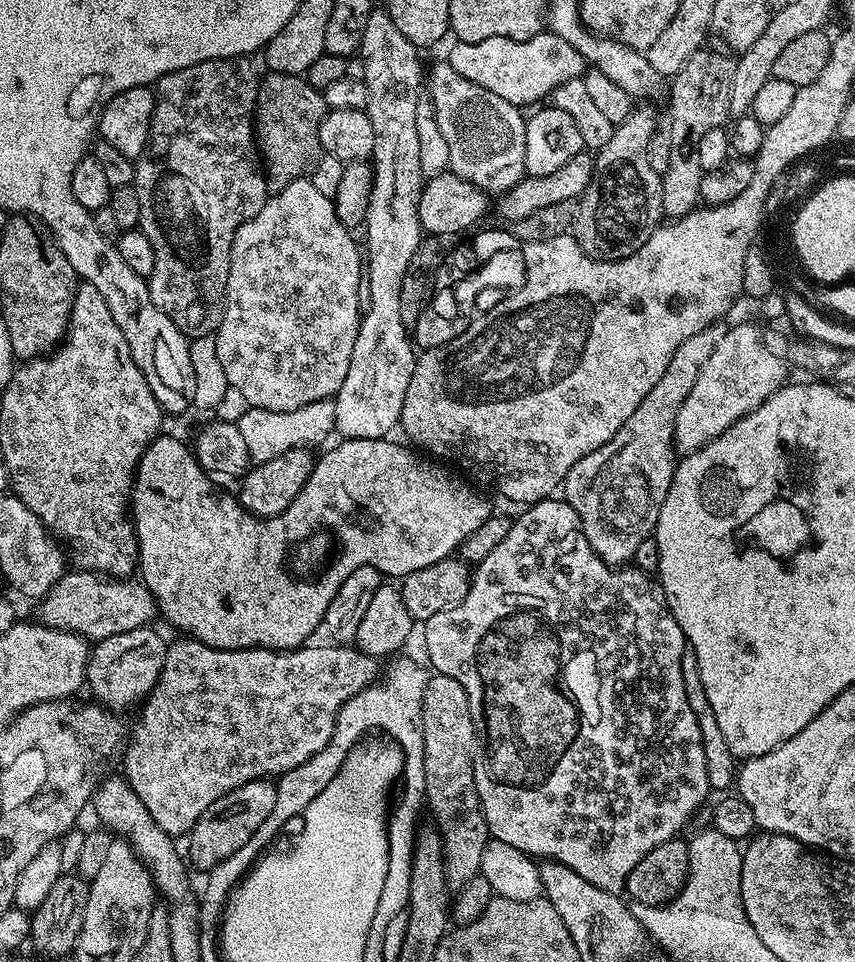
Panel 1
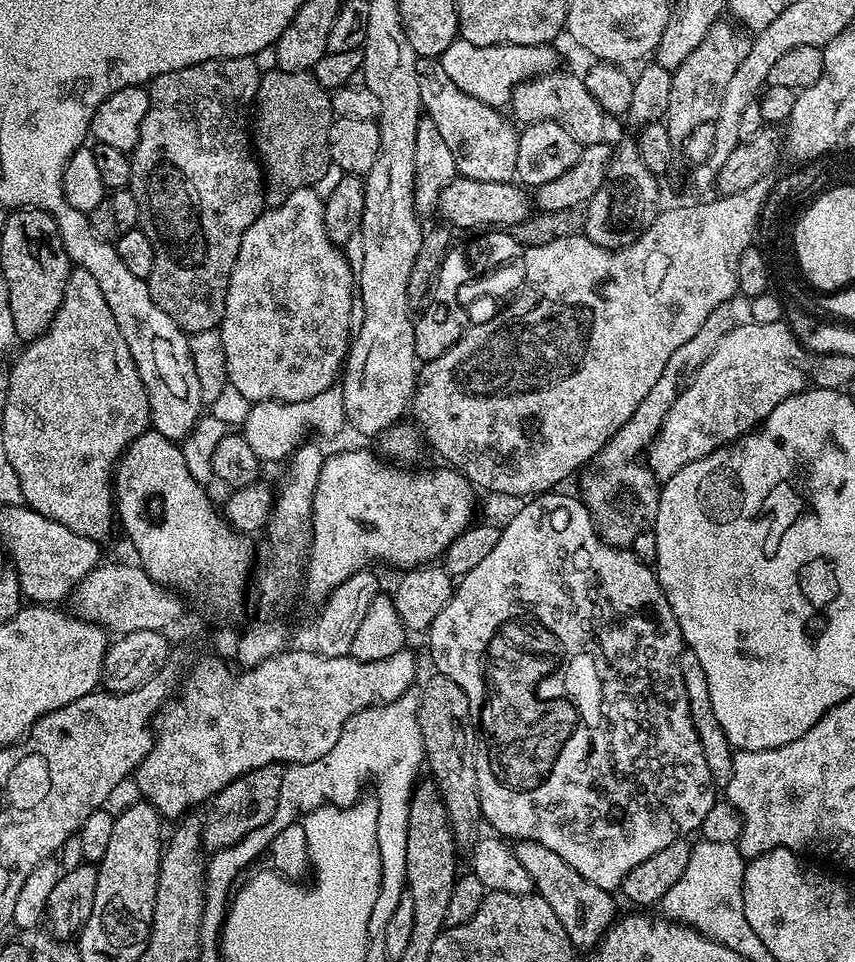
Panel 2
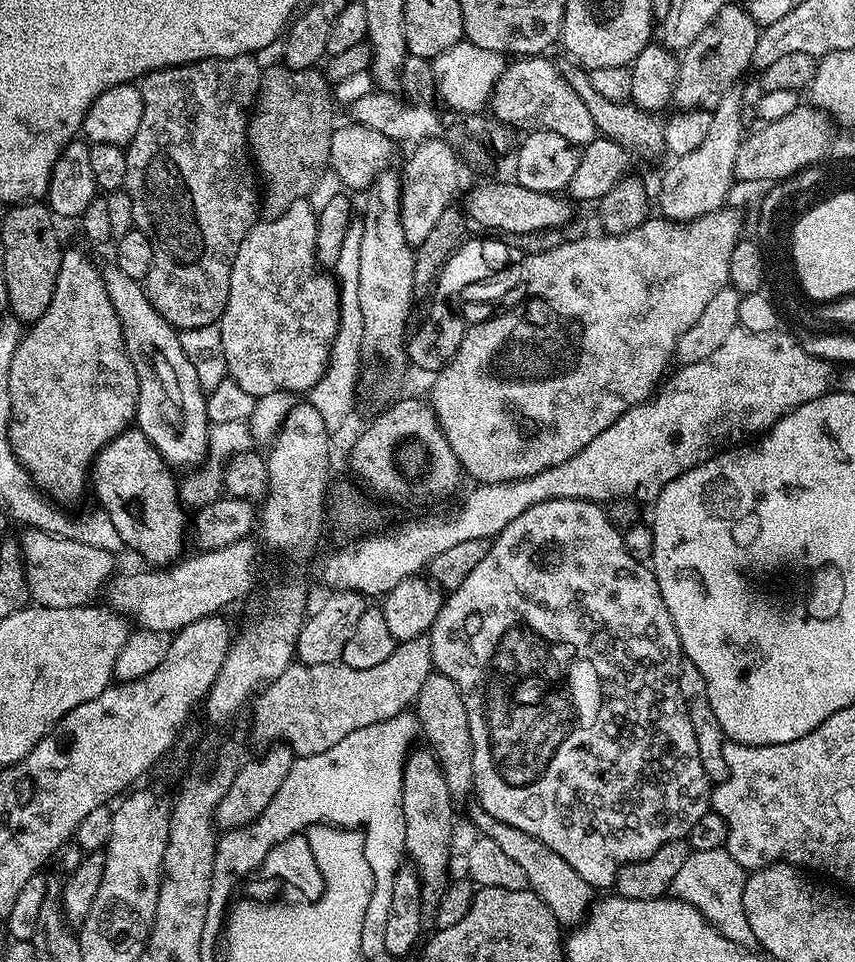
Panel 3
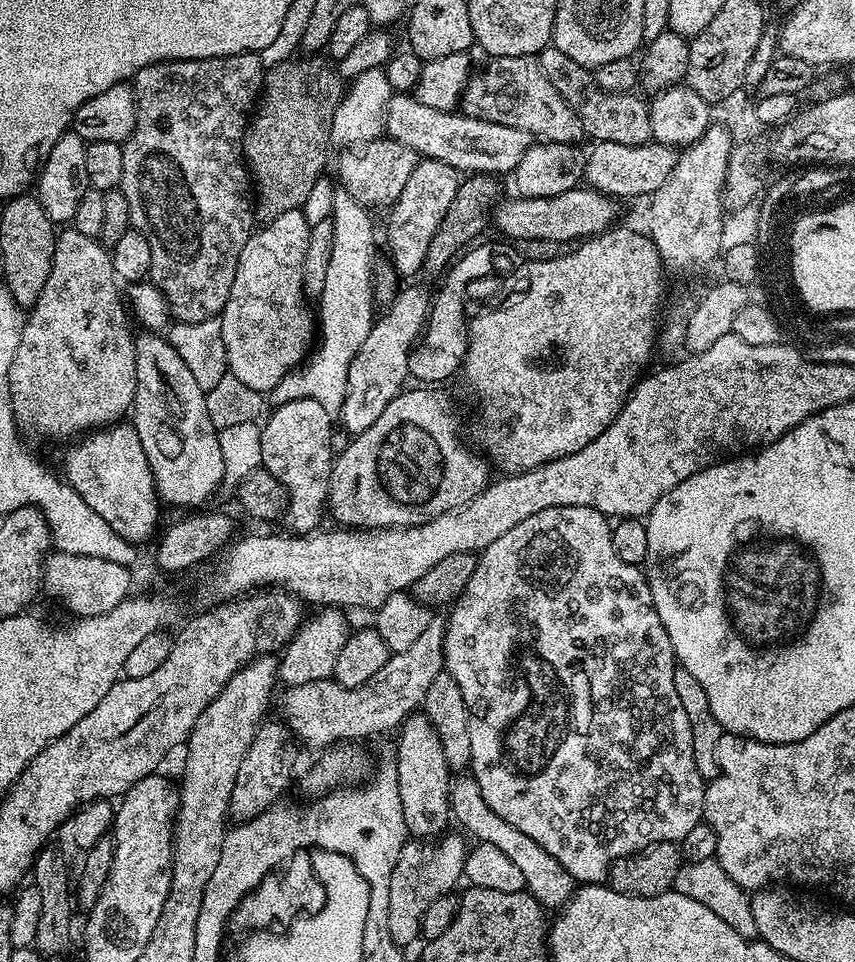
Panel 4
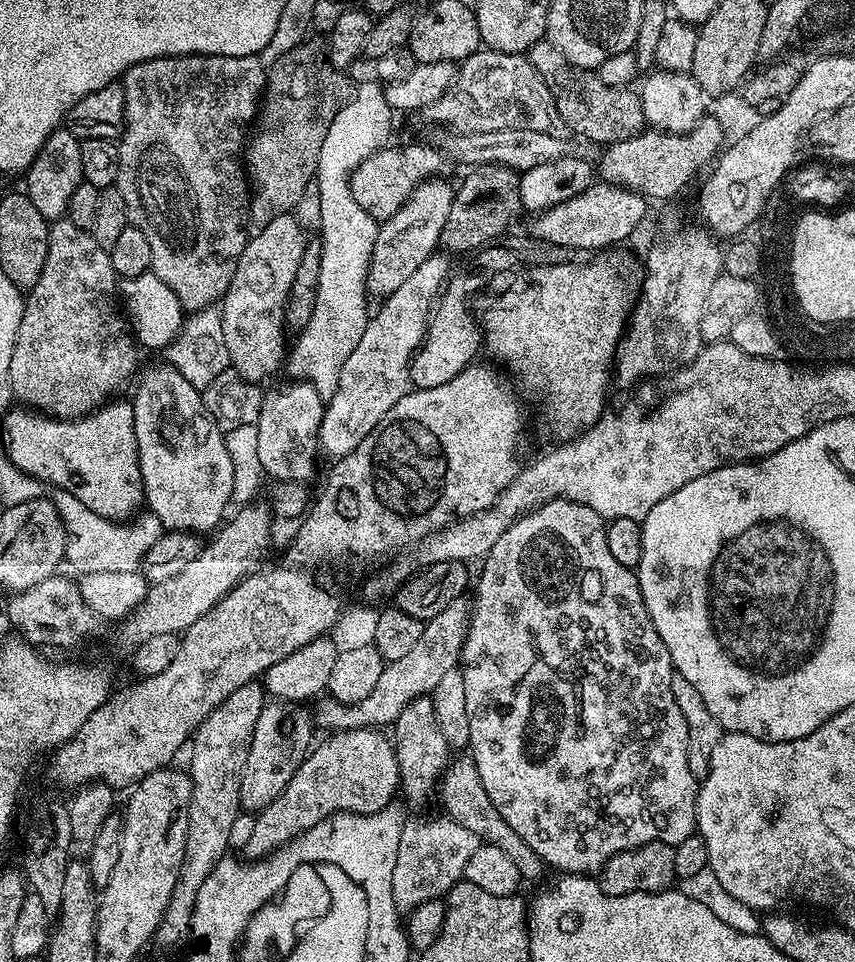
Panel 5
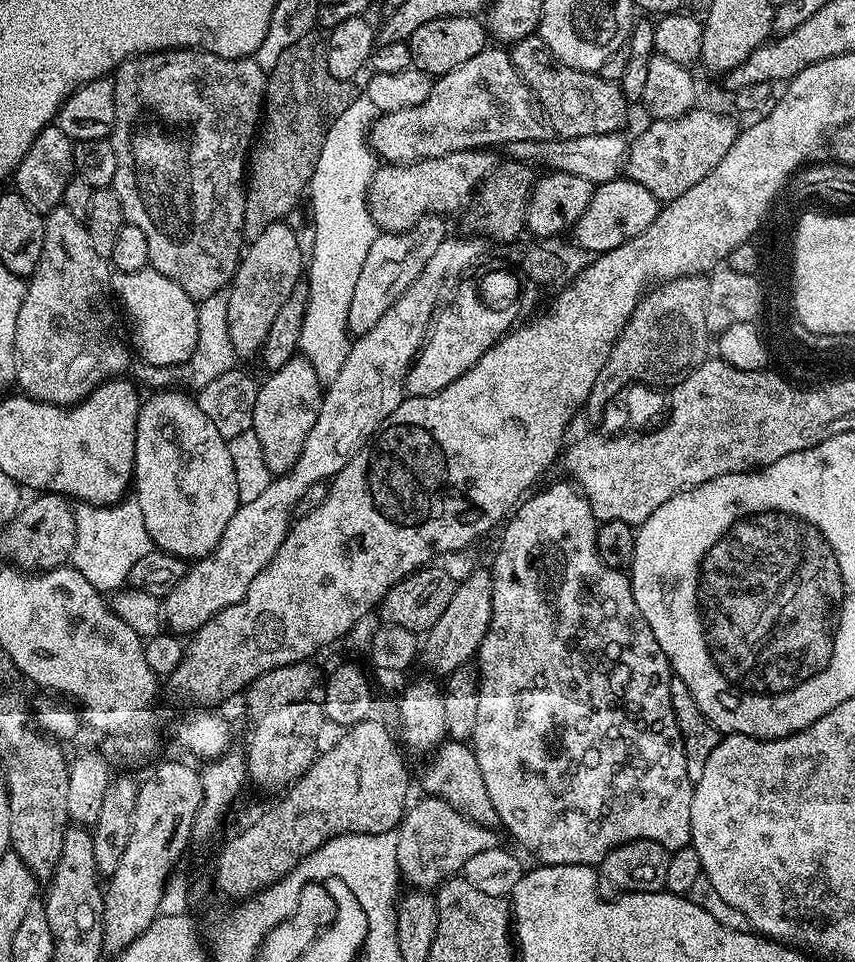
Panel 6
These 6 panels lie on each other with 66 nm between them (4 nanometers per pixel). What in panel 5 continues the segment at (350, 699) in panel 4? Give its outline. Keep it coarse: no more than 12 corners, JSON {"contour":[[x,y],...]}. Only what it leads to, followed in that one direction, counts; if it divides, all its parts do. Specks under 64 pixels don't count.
{"contour":[[454,598],[357,704],[321,699],[332,732],[395,725],[458,667],[472,606]]}

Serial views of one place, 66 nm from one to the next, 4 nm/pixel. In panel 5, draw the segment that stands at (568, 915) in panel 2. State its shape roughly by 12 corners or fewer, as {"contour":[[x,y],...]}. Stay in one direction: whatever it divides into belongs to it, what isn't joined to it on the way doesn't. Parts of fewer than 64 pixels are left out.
{"contour":[[471,755],[444,769],[443,815],[498,846],[525,881],[544,861],[498,814]]}

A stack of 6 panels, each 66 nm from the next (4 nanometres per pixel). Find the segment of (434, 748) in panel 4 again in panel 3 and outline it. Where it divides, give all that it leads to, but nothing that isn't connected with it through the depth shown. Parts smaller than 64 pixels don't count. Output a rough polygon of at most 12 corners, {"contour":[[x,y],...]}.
{"contour":[[438,758],[402,770],[404,851],[435,910],[450,883],[452,807]]}

